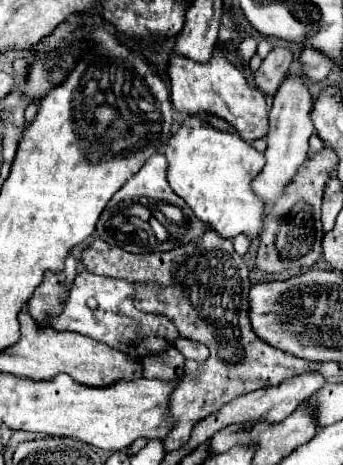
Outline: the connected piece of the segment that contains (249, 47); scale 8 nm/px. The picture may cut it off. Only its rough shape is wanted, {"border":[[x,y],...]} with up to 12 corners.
{"border":[[243,39],[237,53],[243,61],[249,61],[257,51],[255,39]]}

